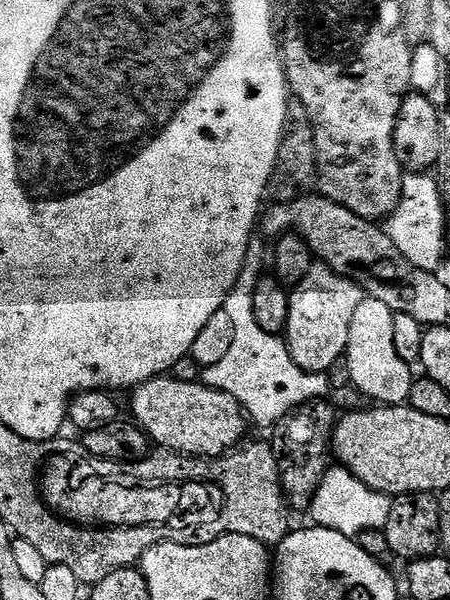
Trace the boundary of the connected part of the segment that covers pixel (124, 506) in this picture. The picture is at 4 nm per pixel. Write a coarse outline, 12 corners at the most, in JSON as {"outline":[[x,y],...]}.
{"outline":[[68,455],[44,465],[47,507],[82,528],[167,520],[174,488],[79,476]]}

